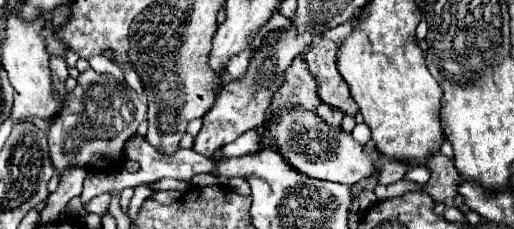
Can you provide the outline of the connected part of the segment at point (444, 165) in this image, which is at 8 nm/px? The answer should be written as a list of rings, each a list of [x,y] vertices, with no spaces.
[[[439,150],[431,152],[425,166],[431,170],[431,178],[423,184],[423,190],[435,200],[447,206],[453,206],[453,198],[457,196],[457,184],[461,180],[459,172],[453,166],[453,160],[443,156]]]

